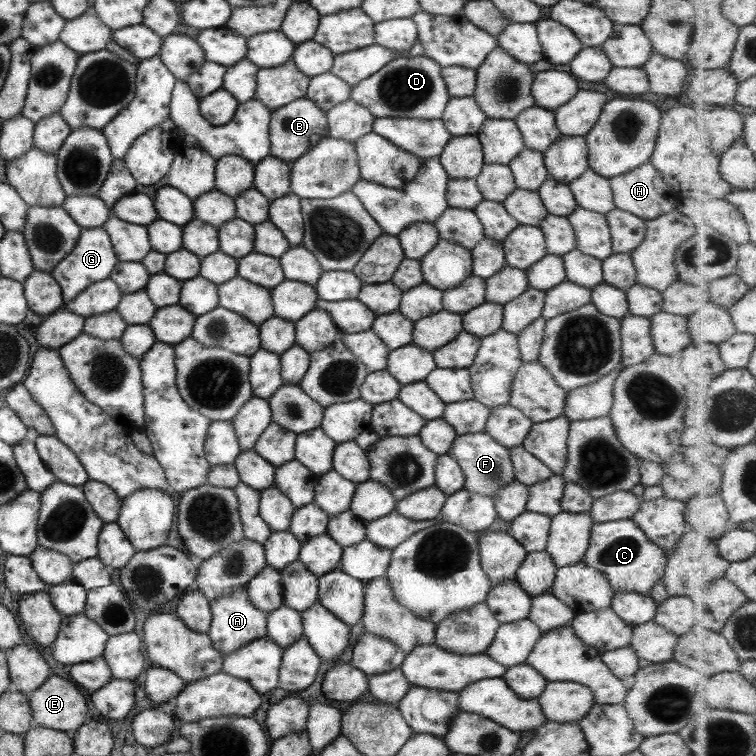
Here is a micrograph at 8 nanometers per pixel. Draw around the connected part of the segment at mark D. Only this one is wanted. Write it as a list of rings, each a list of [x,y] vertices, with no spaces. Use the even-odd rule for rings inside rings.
[[[423,55],[415,58],[397,57],[351,87],[349,99],[367,108],[374,118],[440,119],[450,98],[440,70],[436,62]]]

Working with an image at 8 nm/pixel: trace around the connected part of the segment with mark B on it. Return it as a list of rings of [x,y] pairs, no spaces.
[[[303,97],[292,100],[282,107],[271,110],[269,119],[269,156],[291,164],[319,140],[327,138],[326,112],[315,106],[311,100]]]

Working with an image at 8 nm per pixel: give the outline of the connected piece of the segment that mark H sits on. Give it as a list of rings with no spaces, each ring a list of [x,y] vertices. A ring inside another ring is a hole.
[[[643,163],[641,166],[614,176],[609,179],[610,189],[613,194],[613,204],[615,209],[630,212],[633,216],[638,216],[643,220],[651,220],[662,214],[671,212],[679,208],[681,203],[677,194],[661,178],[651,163]]]

